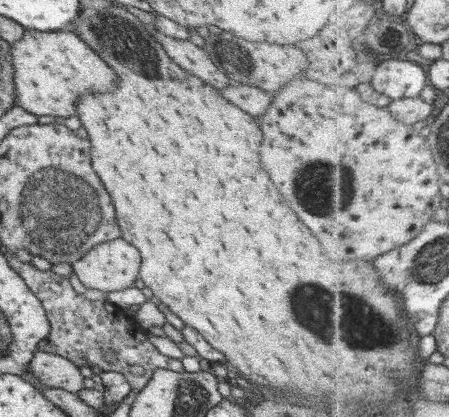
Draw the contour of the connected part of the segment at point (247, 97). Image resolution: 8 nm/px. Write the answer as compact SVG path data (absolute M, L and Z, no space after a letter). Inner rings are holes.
M244 82L231 84L219 93L224 99L234 103L234 106L240 107L240 110L257 118L262 117L275 94Z

